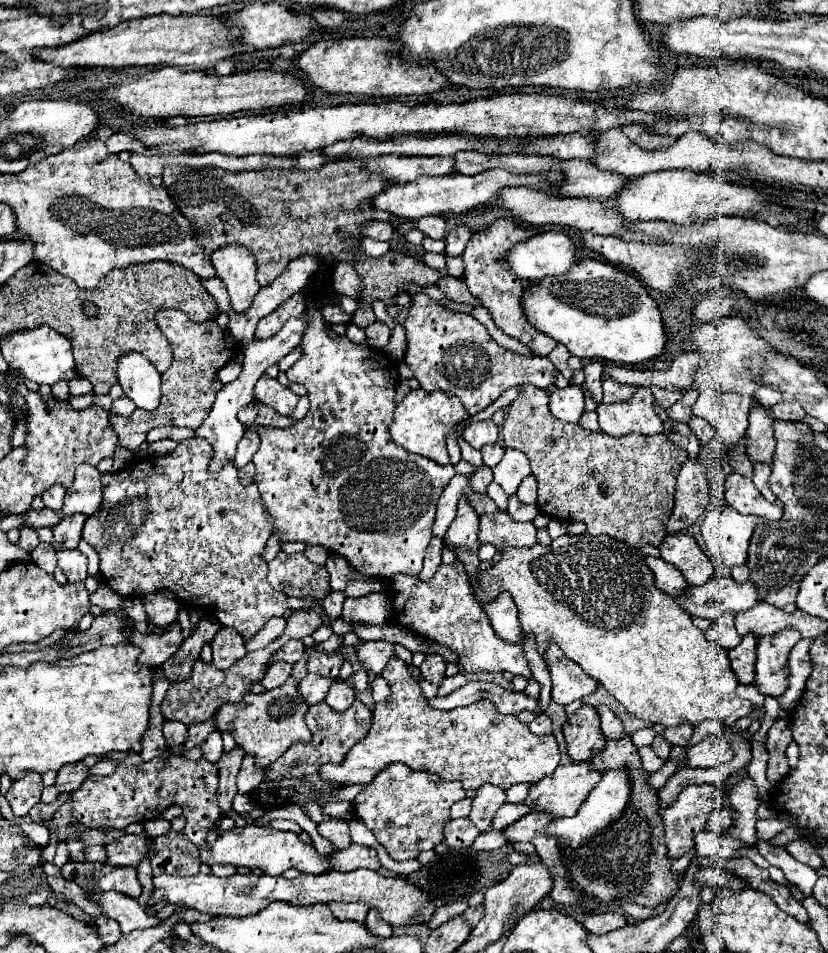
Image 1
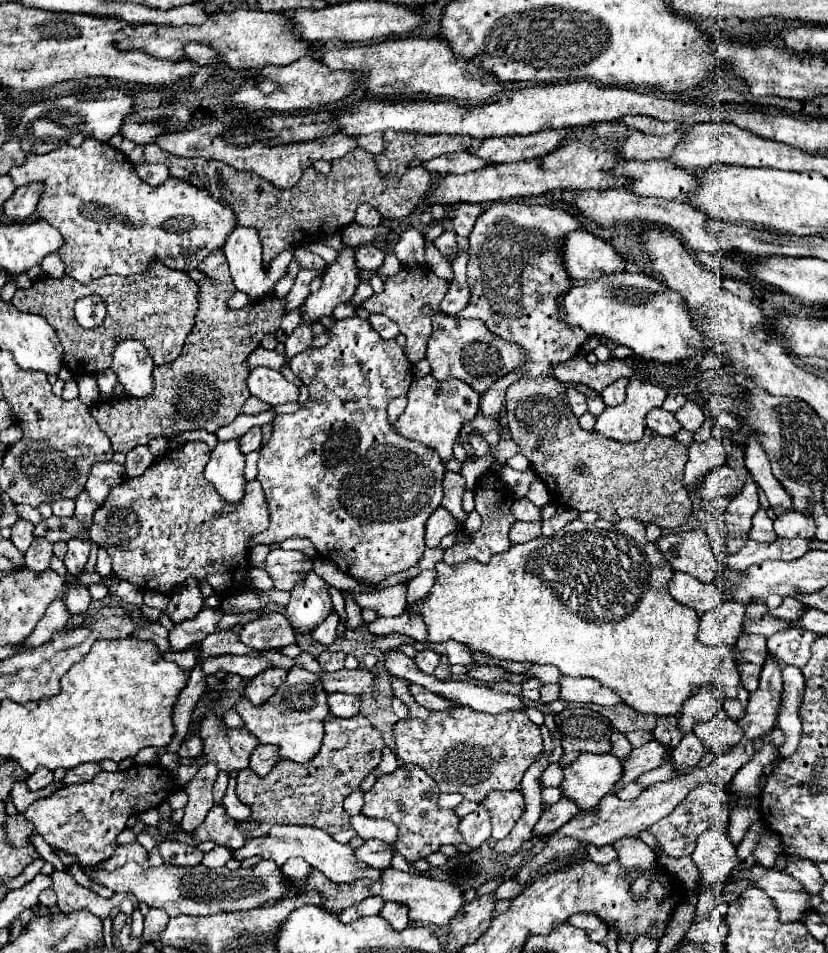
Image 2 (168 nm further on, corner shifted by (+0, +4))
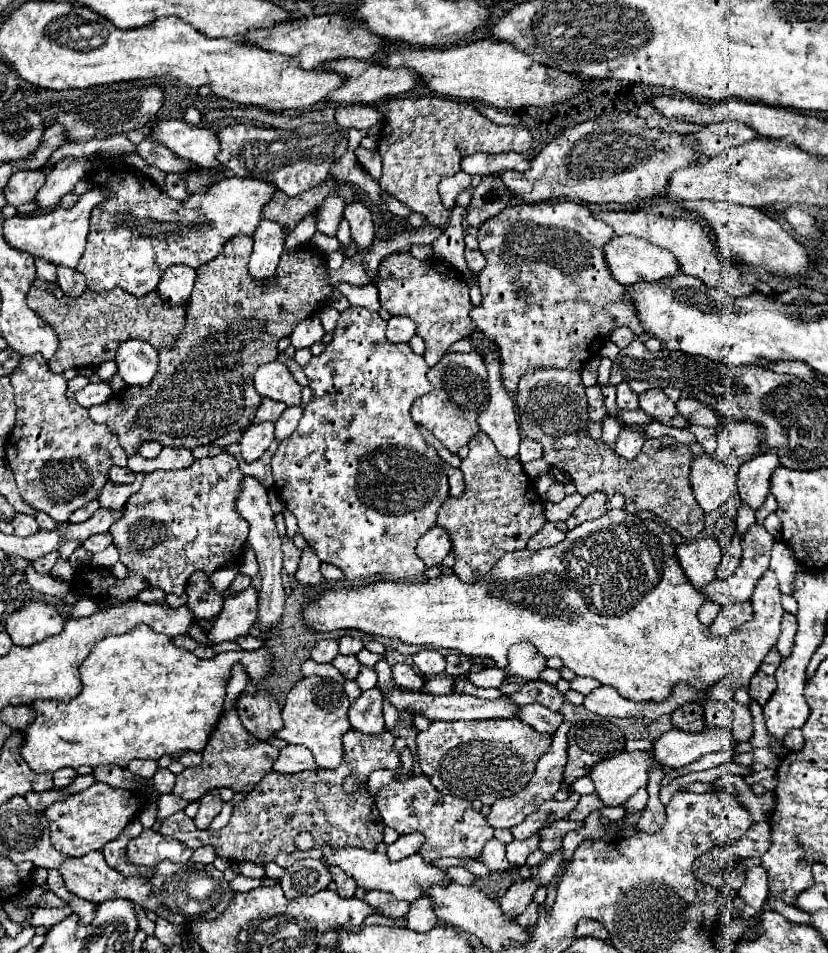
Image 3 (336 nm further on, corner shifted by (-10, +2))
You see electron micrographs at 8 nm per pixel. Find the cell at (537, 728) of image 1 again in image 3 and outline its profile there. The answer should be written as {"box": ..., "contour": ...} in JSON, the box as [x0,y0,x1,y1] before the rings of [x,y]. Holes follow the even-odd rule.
{"box":[506,834,540,866],"contour":[[[532,834],[532,838],[526,838],[526,840],[512,840],[508,846],[506,846],[506,858],[510,864],[514,866],[522,866],[526,864],[526,858],[530,852],[534,852],[540,844],[540,836],[538,834]]]}

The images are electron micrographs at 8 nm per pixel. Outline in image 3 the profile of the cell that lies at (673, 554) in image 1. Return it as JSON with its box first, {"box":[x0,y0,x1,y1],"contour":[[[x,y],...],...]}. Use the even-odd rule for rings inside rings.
{"box":[676,536,722,590],"contour":[[[712,536],[678,544],[676,556],[684,574],[698,590],[716,578],[718,564],[722,562],[720,544]]]}

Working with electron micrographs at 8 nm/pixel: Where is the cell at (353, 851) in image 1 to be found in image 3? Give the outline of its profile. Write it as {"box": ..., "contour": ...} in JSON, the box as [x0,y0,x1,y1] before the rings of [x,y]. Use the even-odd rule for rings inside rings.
{"box":[386,834,424,862],"contour":[[[406,834],[406,836],[400,836],[394,844],[390,844],[388,850],[386,850],[386,854],[388,854],[388,858],[392,862],[398,862],[398,860],[402,860],[406,856],[416,854],[422,842],[424,842],[422,834]]]}

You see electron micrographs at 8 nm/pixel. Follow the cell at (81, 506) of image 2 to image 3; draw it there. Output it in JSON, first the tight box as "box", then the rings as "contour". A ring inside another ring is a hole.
{"box":[98,472,146,510],"contour":[[[138,472],[138,474],[136,474],[136,480],[134,480],[132,484],[128,484],[128,486],[114,486],[112,482],[106,482],[104,488],[102,488],[102,492],[100,492],[100,496],[98,496],[100,508],[120,510],[120,508],[126,504],[128,496],[140,490],[144,478],[146,478],[146,474],[144,474],[144,472]]]}

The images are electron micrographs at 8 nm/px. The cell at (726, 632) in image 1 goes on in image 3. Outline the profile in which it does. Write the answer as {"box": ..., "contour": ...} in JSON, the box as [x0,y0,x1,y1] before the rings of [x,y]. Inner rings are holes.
{"box":[708,602,752,638],"contour":[[[750,602],[724,606],[718,612],[716,620],[708,626],[708,634],[712,638],[716,638],[716,636],[728,636],[732,630],[736,630],[740,624],[748,622],[750,618],[752,618],[752,606],[750,606]]]}

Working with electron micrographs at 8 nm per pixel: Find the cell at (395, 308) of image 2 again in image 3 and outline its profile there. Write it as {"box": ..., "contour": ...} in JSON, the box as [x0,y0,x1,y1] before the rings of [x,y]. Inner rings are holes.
{"box":[378,252,474,366],"contour":[[[396,252],[384,258],[378,268],[380,274],[380,304],[390,314],[410,316],[416,322],[416,334],[424,338],[426,352],[424,360],[428,366],[434,366],[448,350],[450,344],[466,338],[474,324],[468,318],[472,302],[468,296],[468,284],[462,274],[450,268],[448,272],[440,272],[440,262],[436,258],[416,260],[408,252]]]}

